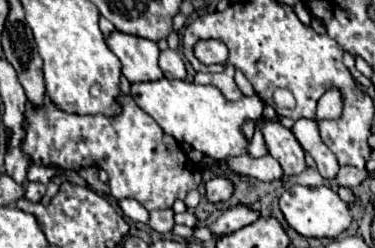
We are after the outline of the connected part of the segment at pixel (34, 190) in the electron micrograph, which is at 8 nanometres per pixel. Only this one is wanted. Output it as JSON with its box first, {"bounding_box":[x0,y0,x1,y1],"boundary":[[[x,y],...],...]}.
{"bounding_box":[24,182,46,202],"boundary":[[[28,182],[24,188],[26,188],[26,198],[30,202],[40,202],[42,196],[46,194],[46,186],[40,182]]]}

